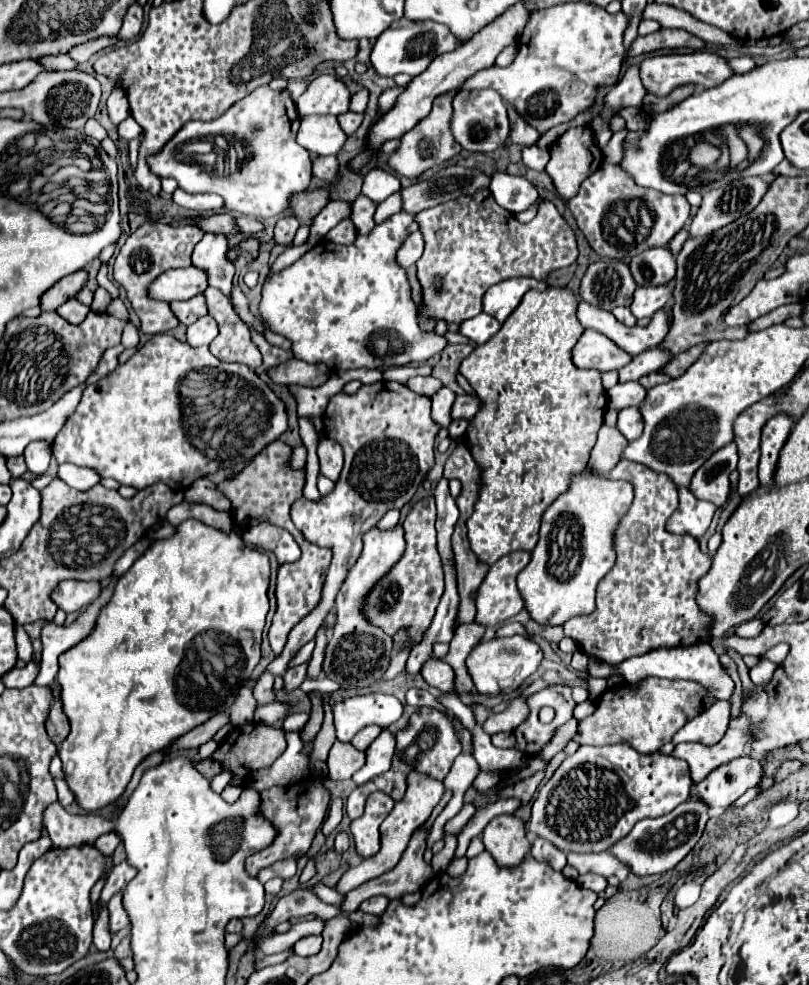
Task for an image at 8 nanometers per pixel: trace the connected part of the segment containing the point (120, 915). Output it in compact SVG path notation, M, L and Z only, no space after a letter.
M118 892L116 896L112 896L112 900L108 902L108 926L110 926L110 932L118 932L120 928L128 926L130 920L128 920L128 914L126 910L122 908L122 892Z

